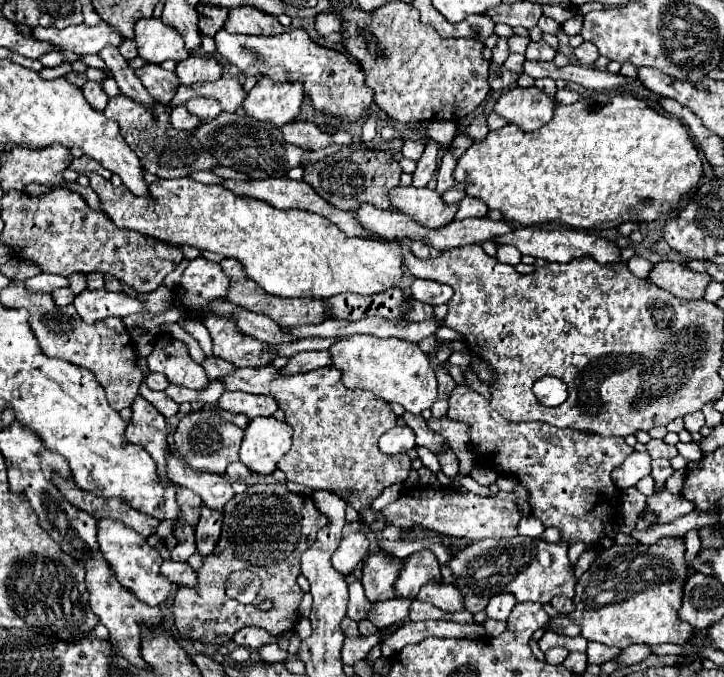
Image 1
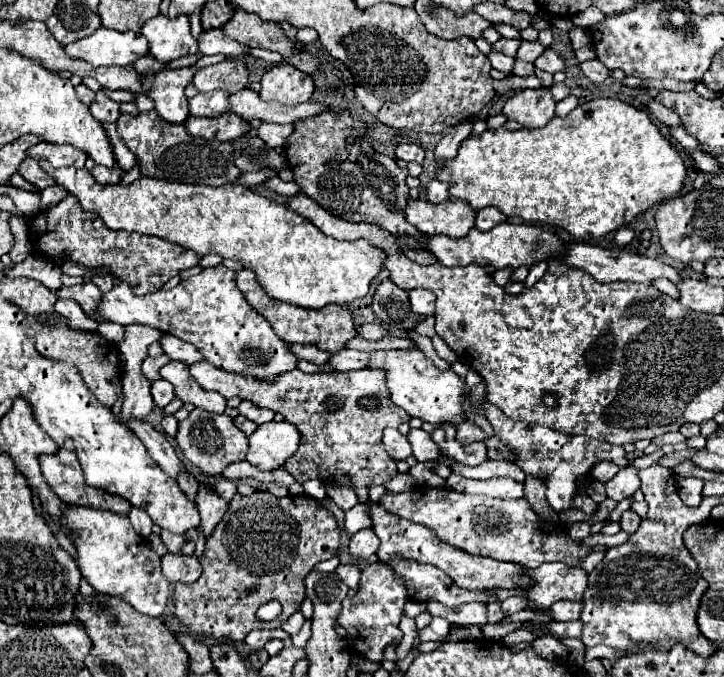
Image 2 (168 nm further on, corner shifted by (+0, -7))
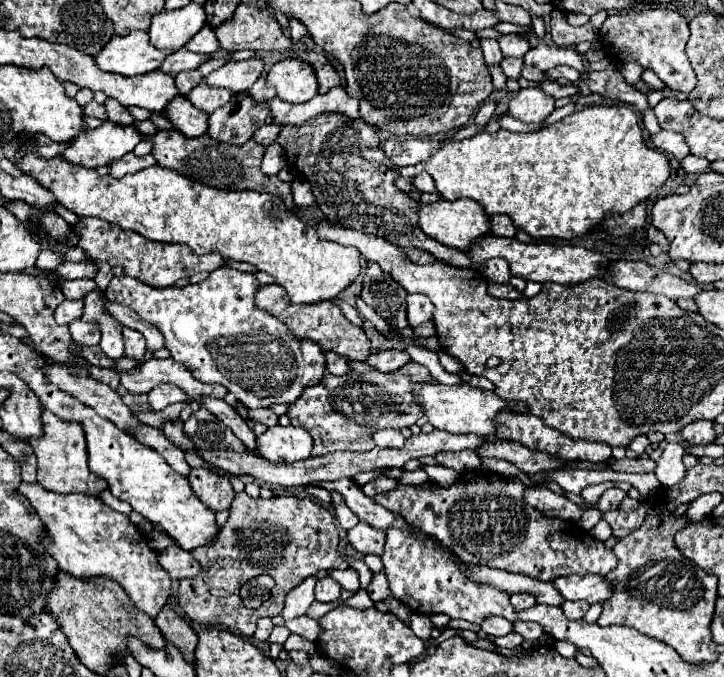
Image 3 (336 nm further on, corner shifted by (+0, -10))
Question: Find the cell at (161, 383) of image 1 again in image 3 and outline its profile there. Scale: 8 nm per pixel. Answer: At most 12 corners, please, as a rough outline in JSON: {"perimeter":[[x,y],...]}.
{"perimeter":[[173,383],[157,385],[149,391],[155,411],[165,409],[187,395]]}

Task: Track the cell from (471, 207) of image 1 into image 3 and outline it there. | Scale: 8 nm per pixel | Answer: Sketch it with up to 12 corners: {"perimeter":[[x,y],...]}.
{"perimeter":[[499,213],[491,217],[491,233],[515,237],[511,217]]}

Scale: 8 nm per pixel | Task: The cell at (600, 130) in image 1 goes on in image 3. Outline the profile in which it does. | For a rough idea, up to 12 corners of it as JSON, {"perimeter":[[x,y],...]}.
{"perimeter":[[637,113],[481,131],[427,171],[537,239],[573,239],[671,175]]}

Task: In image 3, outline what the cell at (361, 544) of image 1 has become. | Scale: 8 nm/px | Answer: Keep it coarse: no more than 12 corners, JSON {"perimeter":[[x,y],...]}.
{"perimeter":[[357,523],[349,543],[363,555],[383,555],[385,533]]}

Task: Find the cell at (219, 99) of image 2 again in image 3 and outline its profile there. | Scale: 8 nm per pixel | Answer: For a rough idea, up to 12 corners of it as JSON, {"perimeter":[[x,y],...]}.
{"perimeter":[[197,85],[189,101],[211,115],[231,99],[227,89]]}

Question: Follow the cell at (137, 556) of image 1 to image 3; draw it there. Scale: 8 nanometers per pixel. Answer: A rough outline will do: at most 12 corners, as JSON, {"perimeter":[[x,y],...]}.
{"perimeter":[[21,483],[47,553],[83,581],[115,579],[157,617],[171,577],[99,497]]}

